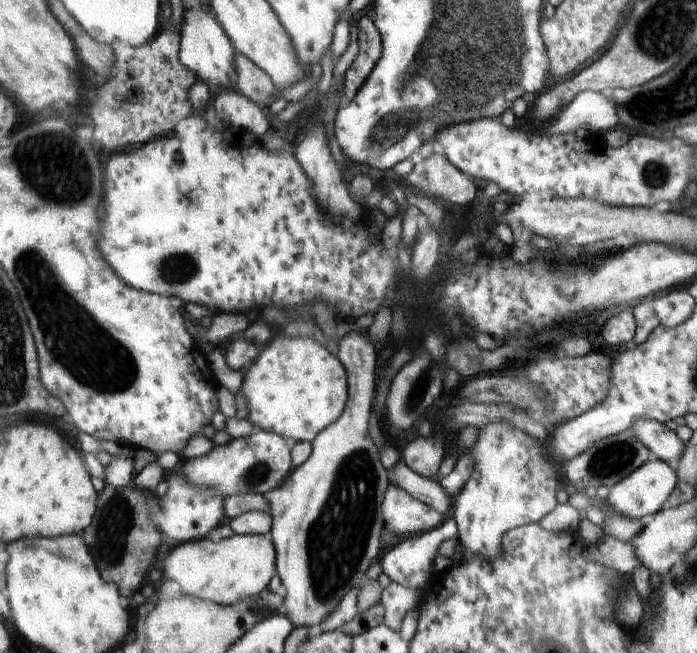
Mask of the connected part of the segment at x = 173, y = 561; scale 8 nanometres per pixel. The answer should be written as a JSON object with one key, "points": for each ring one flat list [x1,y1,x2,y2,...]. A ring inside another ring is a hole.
{"points":[[238,535,212,542,199,539,180,544,165,558,163,578,179,584,182,596,196,596,228,608,243,605,268,587,276,571,276,550,269,535]]}

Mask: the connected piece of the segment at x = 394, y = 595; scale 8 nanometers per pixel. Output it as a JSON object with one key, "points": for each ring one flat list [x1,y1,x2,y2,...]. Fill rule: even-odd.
{"points":[[390,582,381,592,381,604,384,608,384,625,395,634,401,630,403,619,408,611,419,608,424,588,406,588]]}

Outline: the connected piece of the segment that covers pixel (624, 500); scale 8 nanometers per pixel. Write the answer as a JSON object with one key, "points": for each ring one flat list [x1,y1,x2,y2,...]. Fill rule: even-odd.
{"points":[[652,456,641,468,616,483,604,502,606,506,612,506,618,514,630,520,646,520,667,506,667,500,676,488,678,477,677,471,670,468,667,461]]}

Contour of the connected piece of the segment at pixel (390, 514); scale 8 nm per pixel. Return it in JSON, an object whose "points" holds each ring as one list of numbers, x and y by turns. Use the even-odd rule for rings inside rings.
{"points":[[396,484,387,487,381,510,384,528,398,530,408,537,439,528,444,522,442,514,419,502]]}

